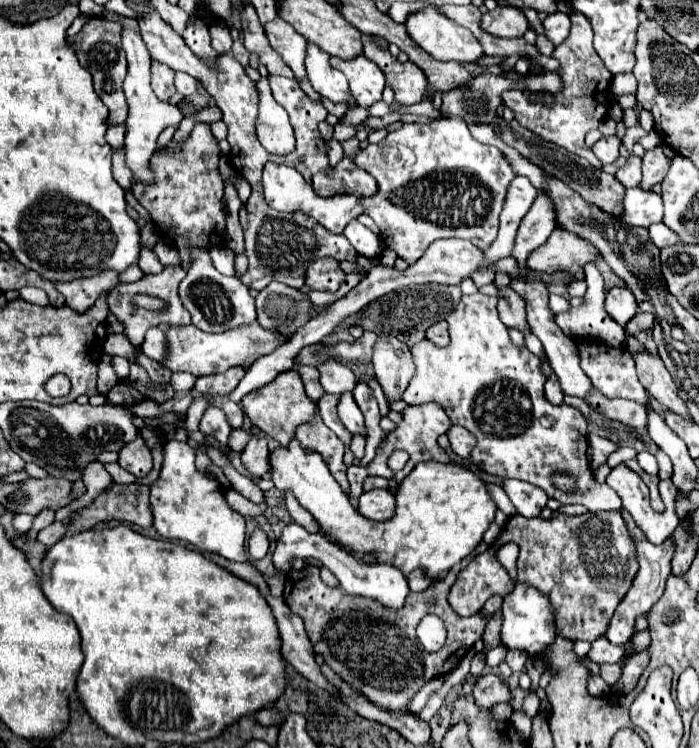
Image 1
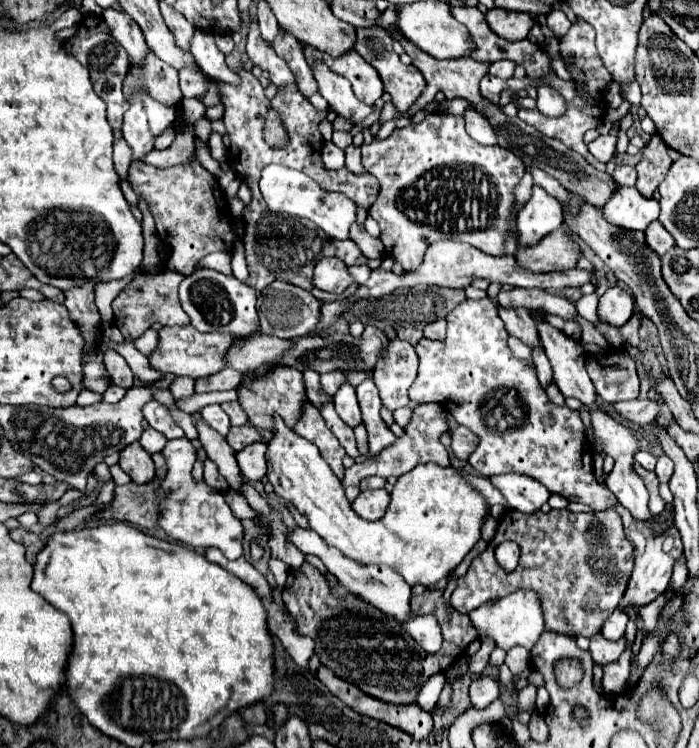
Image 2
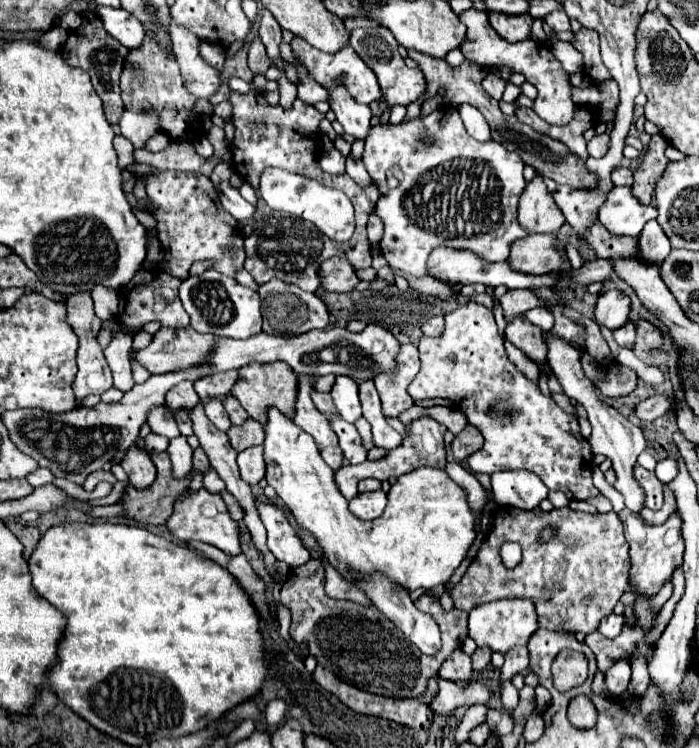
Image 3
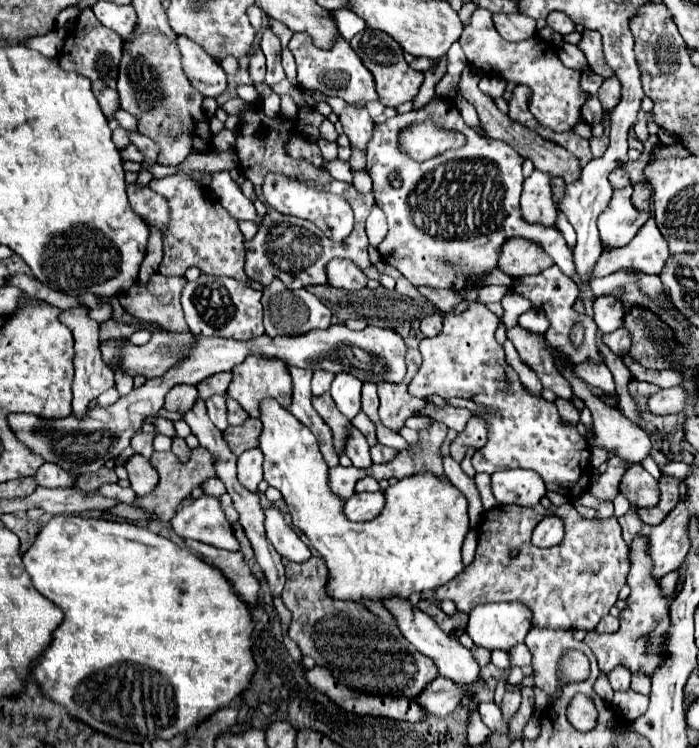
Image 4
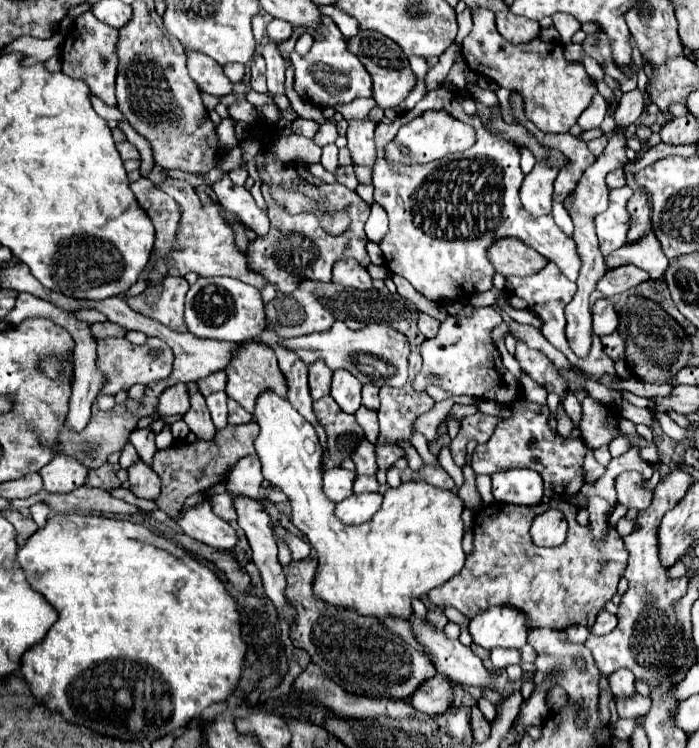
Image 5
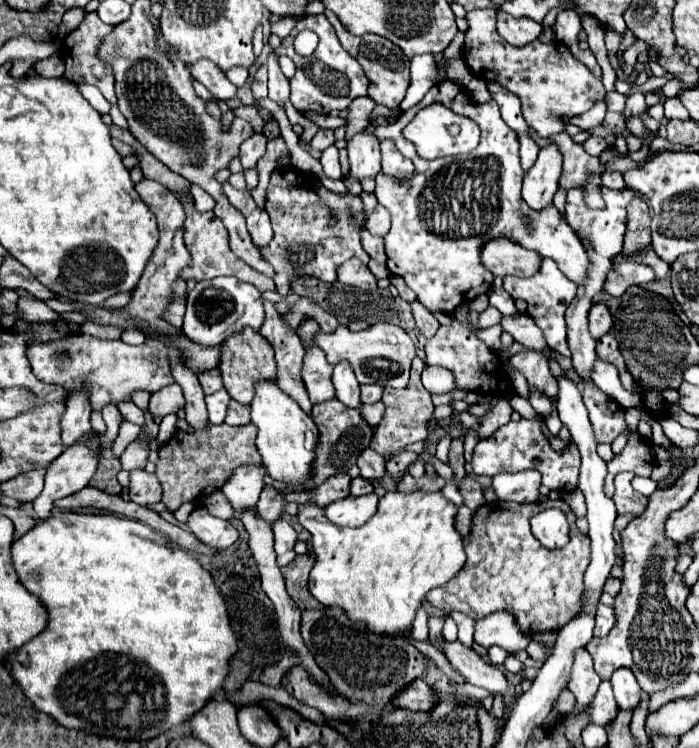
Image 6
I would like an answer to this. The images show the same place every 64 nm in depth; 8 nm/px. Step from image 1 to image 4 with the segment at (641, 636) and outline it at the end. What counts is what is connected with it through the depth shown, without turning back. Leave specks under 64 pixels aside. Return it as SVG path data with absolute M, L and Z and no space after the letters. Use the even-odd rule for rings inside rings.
M676 570L668 573L661 579L660 583L663 589L663 594L665 596L669 596L670 594L673 593L679 576L680 576L680 572L679 570Z

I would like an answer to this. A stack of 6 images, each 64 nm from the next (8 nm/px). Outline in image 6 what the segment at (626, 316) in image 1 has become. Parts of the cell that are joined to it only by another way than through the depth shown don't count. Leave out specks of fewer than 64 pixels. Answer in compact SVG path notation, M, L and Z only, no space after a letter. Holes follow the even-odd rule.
M598 302L590 308L588 320L590 320L590 334L594 338L600 338L600 336L608 334L614 326L614 318L612 318L612 314L610 314L610 310L604 302Z

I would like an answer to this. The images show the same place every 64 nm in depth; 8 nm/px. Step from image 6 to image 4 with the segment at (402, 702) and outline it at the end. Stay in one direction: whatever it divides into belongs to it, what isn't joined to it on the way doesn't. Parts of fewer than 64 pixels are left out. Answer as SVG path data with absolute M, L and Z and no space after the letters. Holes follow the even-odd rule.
M438 676L420 694L420 706L428 714L448 716L462 704L464 698L472 698L472 696L474 696L472 690L464 690L464 688L456 686L454 682L450 682L448 678Z

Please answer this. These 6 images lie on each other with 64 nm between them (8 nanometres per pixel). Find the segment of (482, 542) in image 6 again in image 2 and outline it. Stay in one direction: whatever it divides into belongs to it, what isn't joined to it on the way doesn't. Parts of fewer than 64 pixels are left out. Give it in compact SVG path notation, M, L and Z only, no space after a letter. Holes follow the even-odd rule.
M608 508L604 512L588 512L588 514L574 514L570 510L552 510L548 514L538 510L534 514L522 514L518 510L506 510L490 546L472 560L466 576L462 576L456 582L456 588L450 596L450 604L456 612L470 614L490 598L504 598L516 590L534 590L544 604L544 620L548 630L572 638L576 636L592 638L602 630L606 618L614 612L614 608L622 600L632 568L634 568L632 544L626 540L622 530L622 520L614 508ZM504 540L514 540L522 552L518 568L510 574L502 570L494 558L494 548Z

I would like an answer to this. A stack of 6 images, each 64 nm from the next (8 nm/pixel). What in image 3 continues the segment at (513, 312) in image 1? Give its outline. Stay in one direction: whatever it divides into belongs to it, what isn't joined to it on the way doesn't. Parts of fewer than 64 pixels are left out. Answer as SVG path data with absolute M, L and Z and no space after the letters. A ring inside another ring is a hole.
M518 314L512 322L506 326L506 338L524 350L536 364L546 362L546 342L542 338L542 330L534 324L530 324L524 314Z

